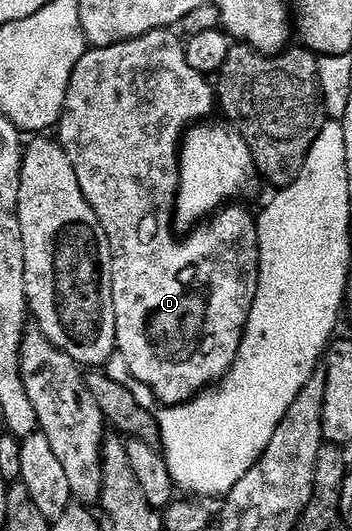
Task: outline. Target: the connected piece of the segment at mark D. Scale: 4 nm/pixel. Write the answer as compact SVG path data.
M157 29L152 31L148 35L140 35L136 39L131 41L121 41L115 45L109 45L103 49L91 48L80 59L80 63L76 63L76 67L72 71L72 79L70 80L70 86L68 87L68 95L66 96L66 102L62 108L62 118L58 120L56 126L56 140L62 149L68 155L68 159L72 159L72 171L76 171L76 179L80 179L80 191L84 191L84 199L88 199L88 203L92 207L92 211L96 211L96 219L100 219L100 227L104 227L104 235L108 235L108 247L112 251L112 307L116 307L116 339L118 340L117 352L124 359L127 369L130 371L130 376L136 378L140 383L147 385L152 392L154 392L155 402L161 403L163 406L167 405L185 405L186 402L192 398L198 396L199 393L211 388L215 383L222 380L227 373L230 372L230 368L234 365L236 355L240 351L240 343L242 342L242 336L246 330L246 324L250 318L250 312L252 311L252 303L256 299L256 291L258 290L258 268L260 267L260 251L258 250L258 223L255 214L249 213L246 209L230 209L234 207L223 207L213 214L209 219L202 222L201 225L189 230L185 234L186 237L183 241L177 241L175 230L172 228L174 223L174 201L178 197L178 155L180 152L180 142L186 135L187 129L195 123L202 123L207 120L206 117L213 109L216 109L216 89L213 84L208 82L207 74L200 71L192 71L192 67L188 67L188 59L186 58L186 46L183 38L179 36L177 32L170 29Z

